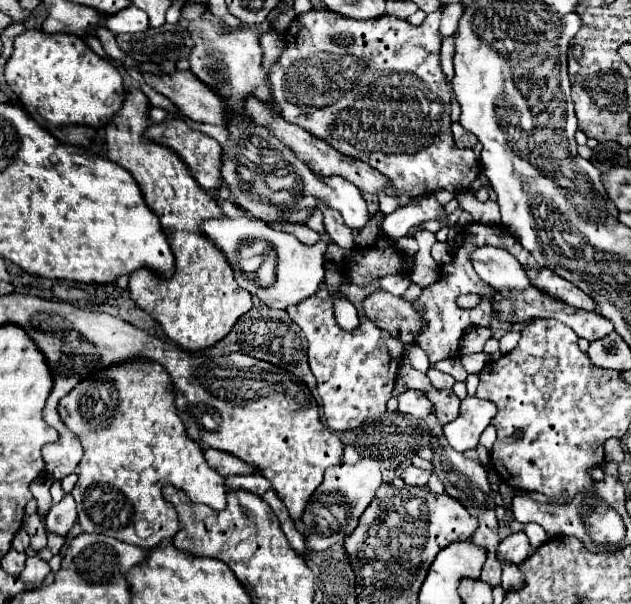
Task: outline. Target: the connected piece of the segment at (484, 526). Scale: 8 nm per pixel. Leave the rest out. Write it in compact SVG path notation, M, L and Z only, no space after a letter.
M431 437L431 451L433 451L433 473L441 479L441 483L445 485L445 493L451 495L453 499L457 499L473 517L479 519L479 529L473 535L473 543L483 545L489 549L487 553L487 561L481 573L481 581L489 583L491 587L501 585L501 563L495 557L495 549L499 545L499 535L497 535L497 517L495 517L495 501L493 501L493 489L487 481L487 469L473 459L467 459L463 453L453 451L447 443L447 439L441 437Z

